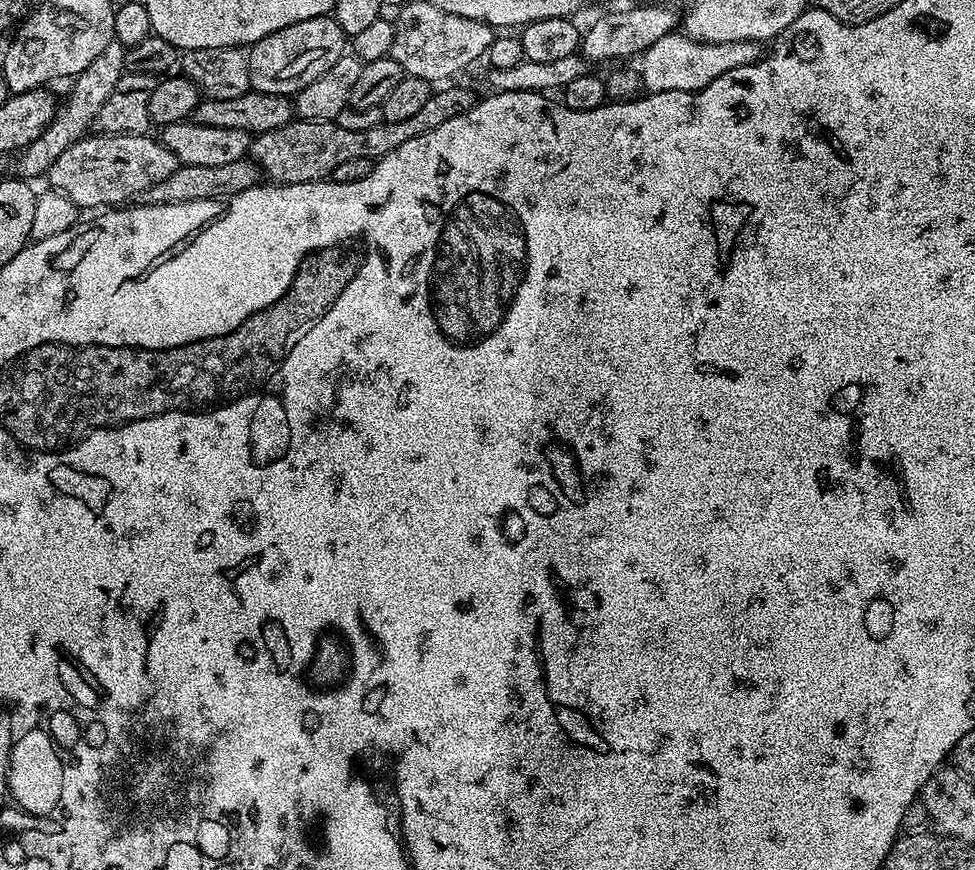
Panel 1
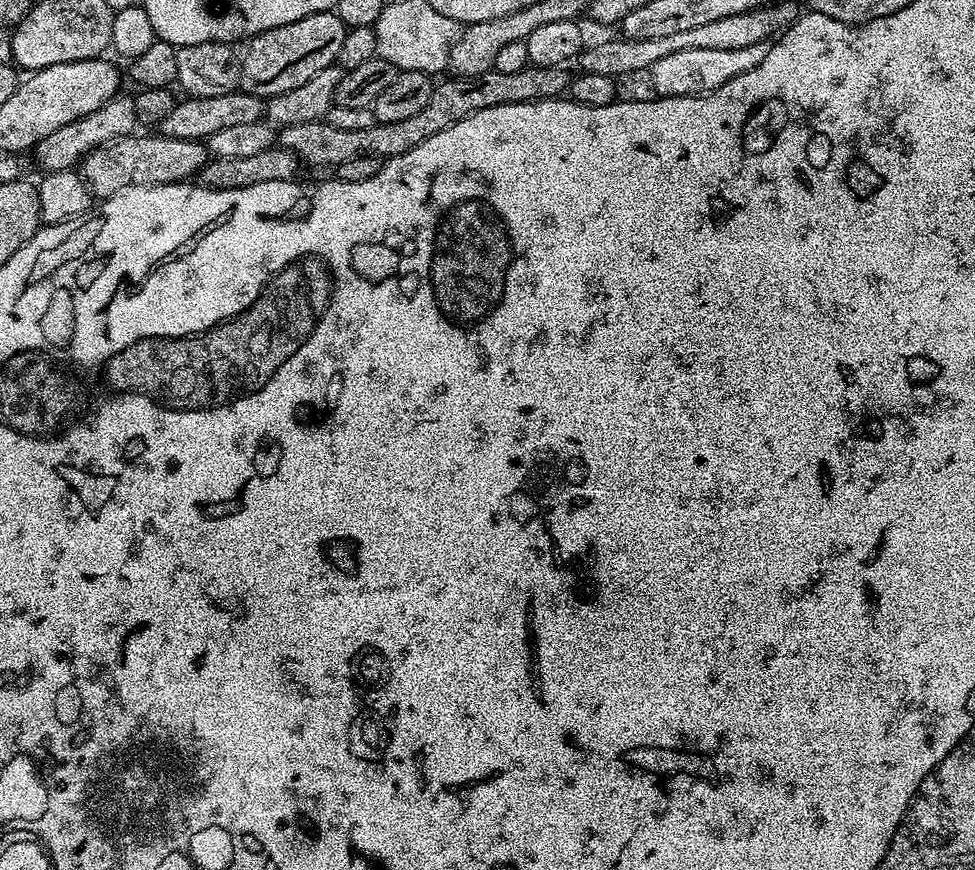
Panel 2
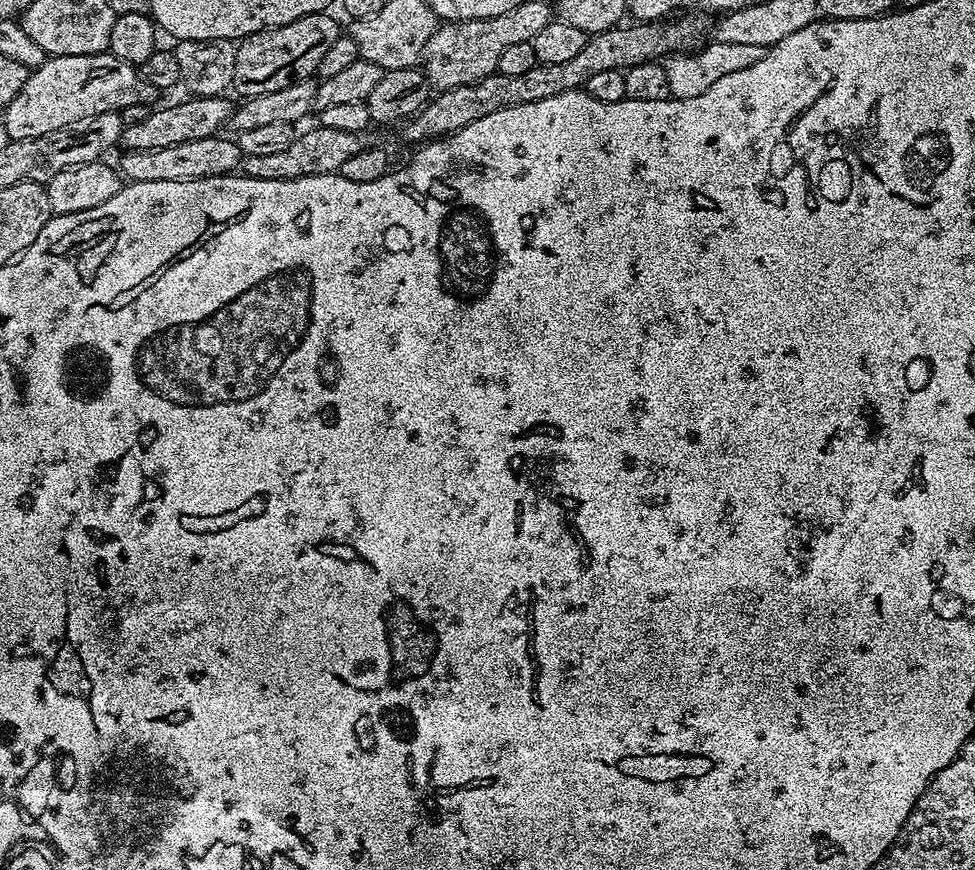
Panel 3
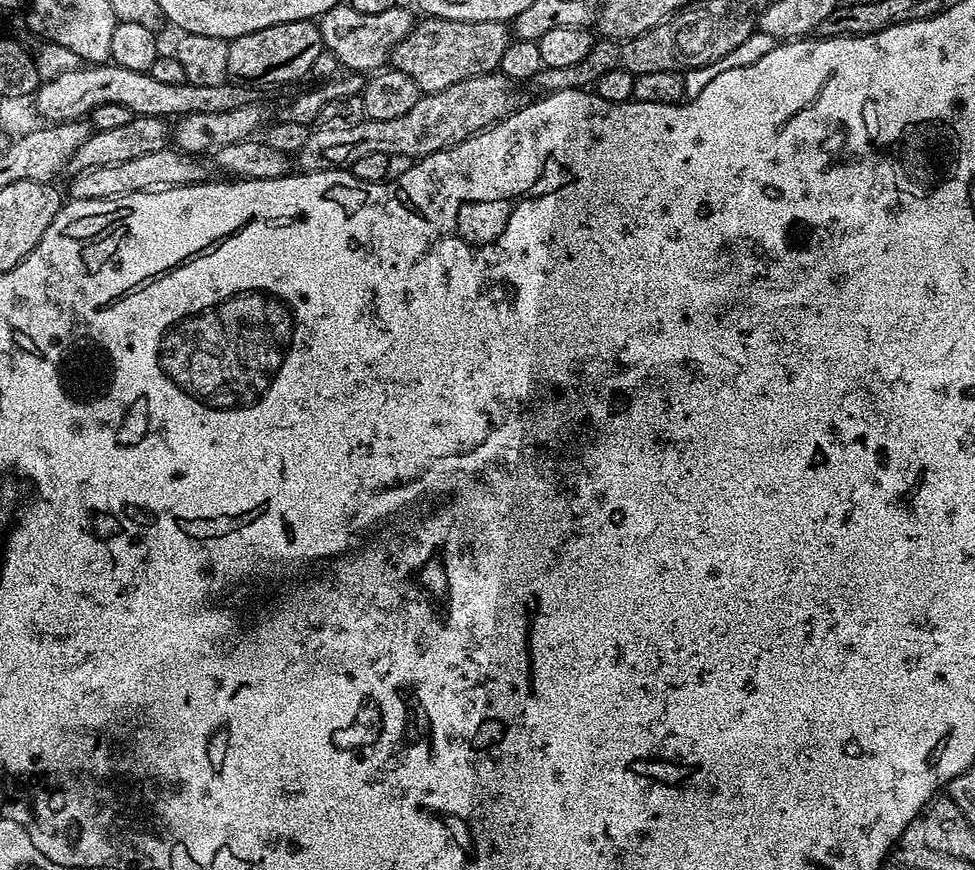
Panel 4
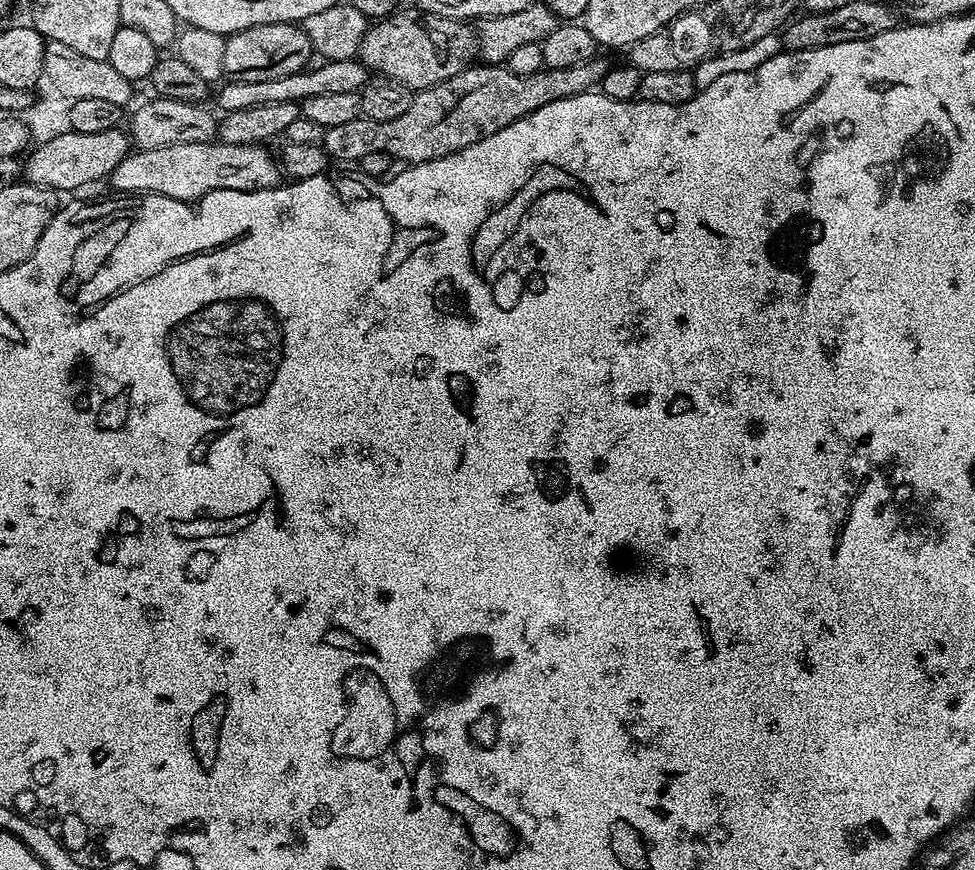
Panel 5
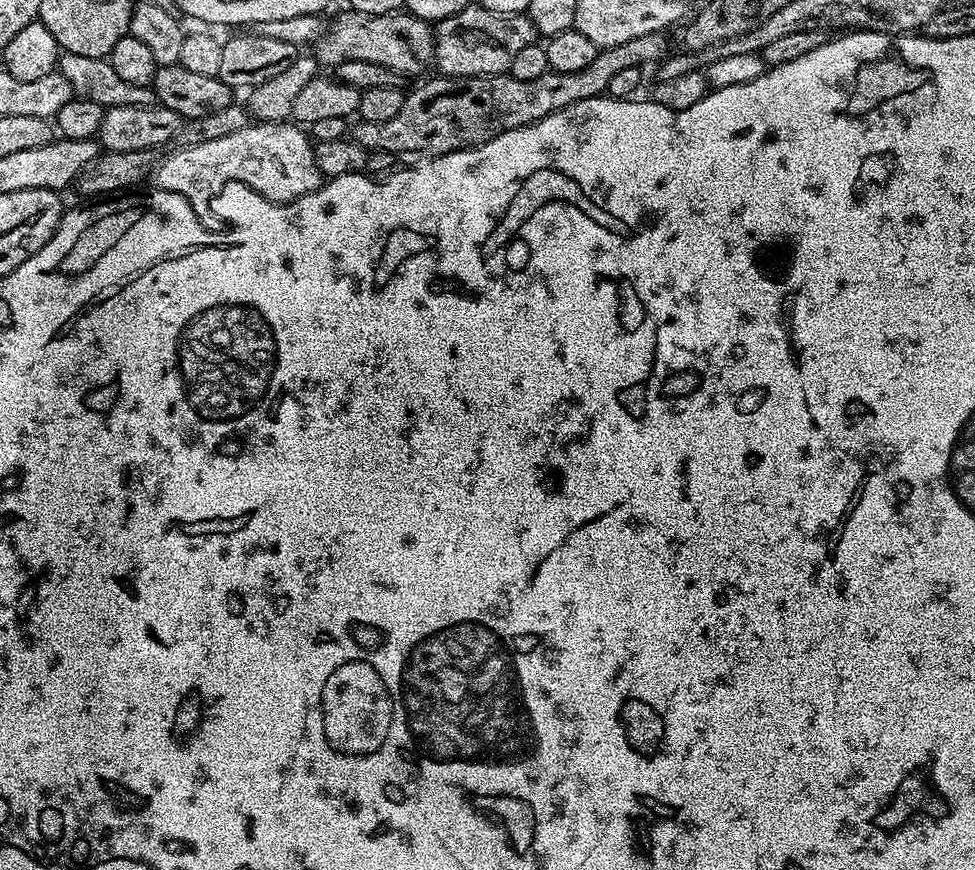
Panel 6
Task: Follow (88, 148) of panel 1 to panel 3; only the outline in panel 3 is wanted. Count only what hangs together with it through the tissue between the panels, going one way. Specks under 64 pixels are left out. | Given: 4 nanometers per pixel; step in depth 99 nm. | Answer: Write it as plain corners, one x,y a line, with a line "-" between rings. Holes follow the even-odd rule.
217,134
210,138
198,138
194,142
181,142
178,146
166,146
166,150
125,151
118,163
118,171
128,182
186,182
235,173
242,164
242,153
235,139
223,140

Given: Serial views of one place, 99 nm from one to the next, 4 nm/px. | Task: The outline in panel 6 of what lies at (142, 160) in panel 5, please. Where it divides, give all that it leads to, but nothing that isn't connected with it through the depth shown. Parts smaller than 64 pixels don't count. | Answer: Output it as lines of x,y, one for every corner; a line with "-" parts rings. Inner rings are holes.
256,122
247,128
238,130
238,134
226,134
226,138
213,138
210,142
185,144
177,149
177,152
170,153
161,164
159,161
155,165
155,187
161,192
173,192
186,198
186,202
190,202
190,206
200,218
204,218
207,212
209,215
212,199
220,193
222,186
226,186
226,182
231,180
250,186
266,199
273,200
275,204
288,204
292,200
302,198
306,194
318,190
322,183
322,177
314,158
313,141
303,127
292,122
278,124

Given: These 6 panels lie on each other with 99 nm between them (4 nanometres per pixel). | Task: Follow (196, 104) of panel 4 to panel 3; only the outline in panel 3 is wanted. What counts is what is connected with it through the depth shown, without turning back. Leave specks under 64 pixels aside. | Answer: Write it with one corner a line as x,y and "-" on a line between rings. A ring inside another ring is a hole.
109,51
77,56
48,56
40,68
33,68
29,71
22,90
18,90
16,97
8,103
7,108
3,109
2,123
9,140
38,138
42,134
62,130
70,126
70,122
79,122
81,118
94,118
98,114
107,112
119,113
126,106
155,105
156,96
158,96
158,90
150,82
146,82
146,78
142,78
137,65
128,64

